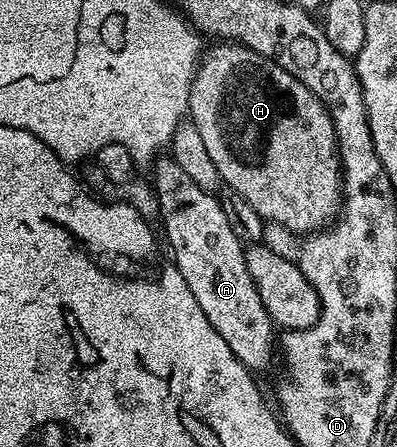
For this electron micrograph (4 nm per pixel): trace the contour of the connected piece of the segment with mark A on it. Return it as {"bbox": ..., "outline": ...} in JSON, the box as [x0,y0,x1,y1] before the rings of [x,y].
{"bbox":[152,157,276,373],"outline":[[[162,157],[153,164],[154,179],[152,186],[158,197],[157,214],[162,215],[162,227],[166,230],[166,239],[170,242],[172,262],[178,268],[180,277],[184,277],[188,289],[192,289],[192,297],[196,297],[196,305],[204,309],[204,317],[208,317],[208,325],[224,337],[228,349],[236,353],[238,360],[252,373],[259,373],[276,359],[276,325],[268,317],[268,309],[264,309],[264,301],[260,301],[260,293],[256,293],[256,285],[248,273],[246,250],[244,244],[232,231],[232,226],[224,215],[217,194],[205,191],[196,185],[192,178],[180,169],[171,157]]]}

